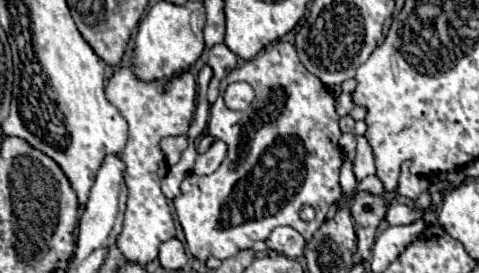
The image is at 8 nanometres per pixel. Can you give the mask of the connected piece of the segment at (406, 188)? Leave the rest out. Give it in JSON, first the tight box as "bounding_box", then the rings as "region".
{"bounding_box":[385,171,429,201],"region":[[[403,171],[399,177],[399,183],[397,183],[397,191],[387,191],[385,199],[393,201],[399,195],[409,197],[409,199],[417,199],[421,195],[421,191],[427,187],[429,187],[429,181],[423,175],[411,175],[409,171]]]}

